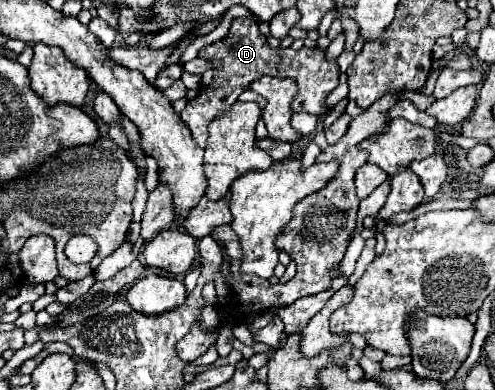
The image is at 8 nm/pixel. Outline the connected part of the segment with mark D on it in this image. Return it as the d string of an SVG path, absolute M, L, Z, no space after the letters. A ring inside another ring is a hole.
M236 18L230 26L230 34L224 40L200 50L200 56L210 60L214 68L202 74L202 86L198 90L198 96L194 100L188 100L184 112L180 114L180 118L186 122L200 148L206 148L208 124L224 110L228 110L238 100L238 96L244 90L248 90L252 80L258 80L262 76L298 80L298 94L296 100L292 102L294 112L308 112L318 116L330 112L330 108L326 106L326 96L338 86L340 66L336 60L326 60L326 50L322 48L304 46L302 50L292 50L292 48L274 50L266 44L266 36L260 32L258 24L252 18ZM206 100L208 100L208 110L206 110Z

